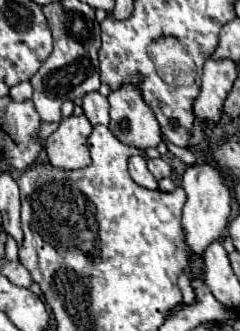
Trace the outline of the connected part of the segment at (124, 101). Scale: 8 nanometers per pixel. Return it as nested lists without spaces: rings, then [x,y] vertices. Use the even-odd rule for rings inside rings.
[[[122,86],[120,90],[110,92],[110,132],[122,140],[122,144],[130,144],[138,150],[146,150],[150,146],[158,146],[162,142],[160,126],[150,110],[150,106],[142,100],[136,86]]]

